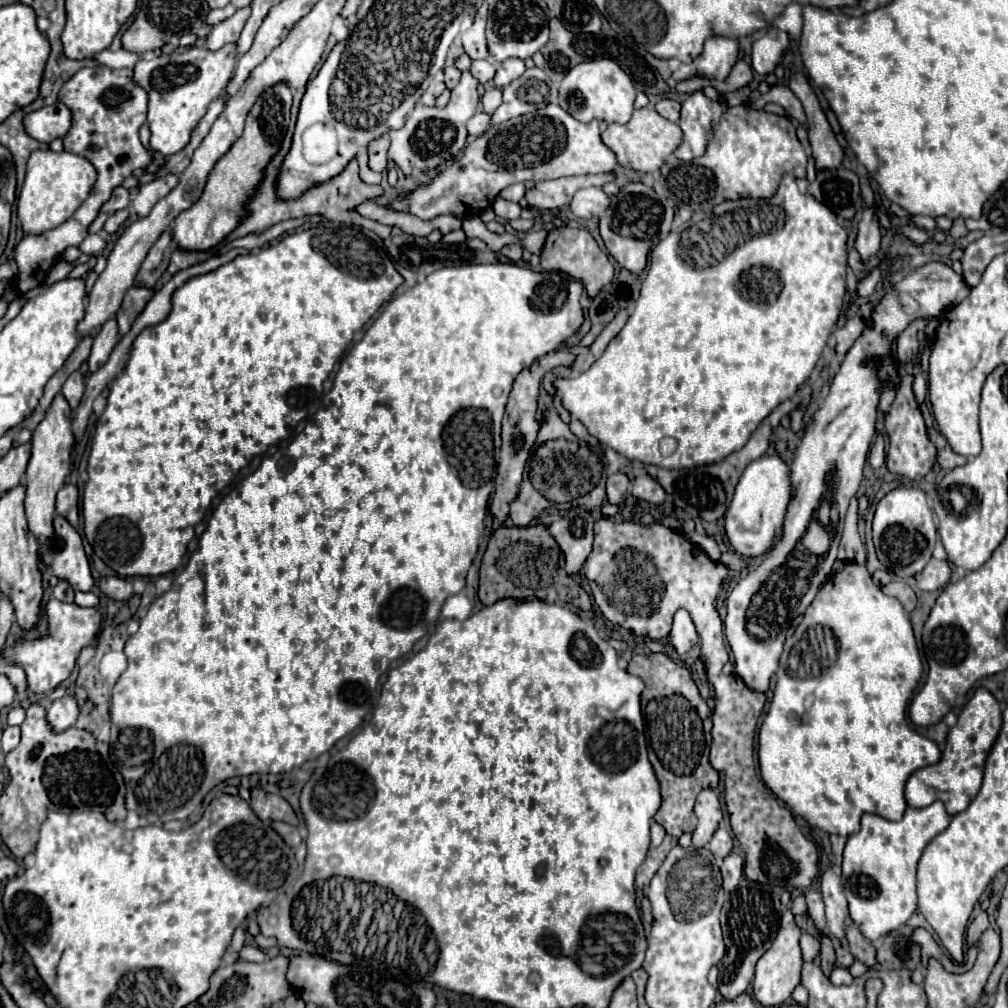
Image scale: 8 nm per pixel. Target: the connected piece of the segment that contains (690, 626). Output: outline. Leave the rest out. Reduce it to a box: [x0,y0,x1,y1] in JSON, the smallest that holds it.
[669,609,699,655]

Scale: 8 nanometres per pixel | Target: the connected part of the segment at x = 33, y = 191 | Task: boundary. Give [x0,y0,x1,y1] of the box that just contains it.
[17,149,97,235]

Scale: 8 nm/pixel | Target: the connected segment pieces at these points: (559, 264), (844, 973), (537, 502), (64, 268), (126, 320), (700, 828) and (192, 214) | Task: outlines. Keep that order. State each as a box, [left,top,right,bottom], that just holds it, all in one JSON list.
[[541,225,613,297],[829,967,854,985],[509,463,553,527],[47,261,73,285],[117,285,155,335],[693,789,723,849],[173,83,293,249]]

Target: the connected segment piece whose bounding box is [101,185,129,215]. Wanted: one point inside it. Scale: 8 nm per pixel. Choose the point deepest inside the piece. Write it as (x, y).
(120, 198)

